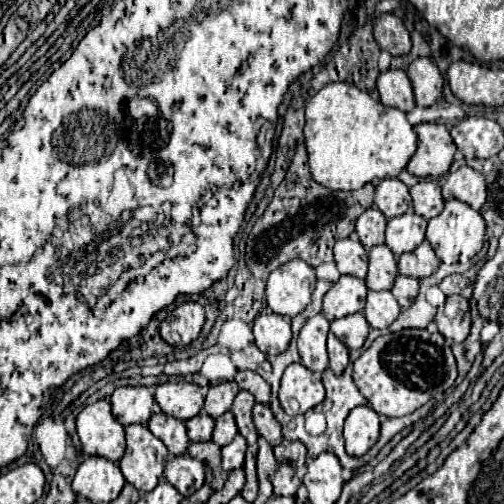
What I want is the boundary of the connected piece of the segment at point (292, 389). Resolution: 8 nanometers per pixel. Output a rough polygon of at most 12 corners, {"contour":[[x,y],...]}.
{"contour":[[291,363],[279,387],[287,415],[319,405],[325,389],[305,365]]}

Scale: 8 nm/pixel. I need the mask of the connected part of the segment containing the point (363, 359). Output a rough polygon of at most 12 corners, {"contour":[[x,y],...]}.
{"contour":[[437,331],[377,337],[353,381],[385,417],[443,401],[457,379]]}

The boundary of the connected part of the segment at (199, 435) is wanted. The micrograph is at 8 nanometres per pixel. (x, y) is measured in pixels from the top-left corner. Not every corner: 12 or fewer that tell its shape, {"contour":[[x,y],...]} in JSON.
{"contour":[[205,411],[185,421],[191,441],[209,441],[215,421]]}

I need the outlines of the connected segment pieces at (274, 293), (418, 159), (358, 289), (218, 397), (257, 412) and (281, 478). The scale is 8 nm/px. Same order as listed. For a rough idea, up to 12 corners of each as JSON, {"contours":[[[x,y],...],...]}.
{"contours":[[[289,261],[269,275],[273,313],[293,319],[309,305],[317,277]],[[419,123],[407,165],[417,177],[445,175],[457,151],[443,123]],[[341,275],[325,293],[327,321],[365,307],[363,279]],[[235,381],[211,387],[205,411],[213,419],[231,409],[239,387]],[[255,403],[253,421],[271,447],[283,443],[269,405]],[[287,463],[273,477],[273,493],[293,497],[301,479]]]}

